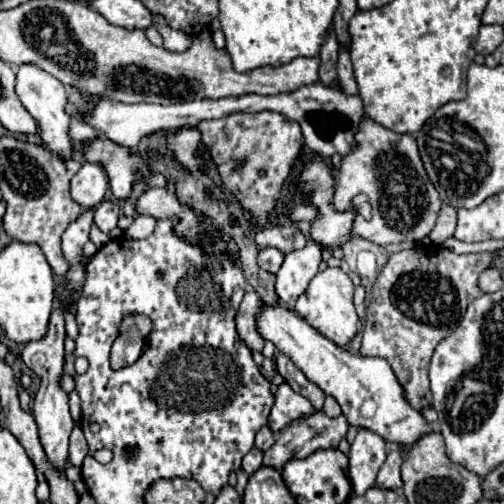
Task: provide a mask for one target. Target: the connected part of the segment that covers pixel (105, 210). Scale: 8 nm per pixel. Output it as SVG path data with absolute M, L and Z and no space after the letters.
M103 200L97 208L95 208L95 224L99 226L101 232L109 234L119 220L119 204L115 200Z

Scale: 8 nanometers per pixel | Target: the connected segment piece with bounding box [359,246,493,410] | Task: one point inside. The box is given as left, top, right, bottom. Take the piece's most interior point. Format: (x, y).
(419, 298)

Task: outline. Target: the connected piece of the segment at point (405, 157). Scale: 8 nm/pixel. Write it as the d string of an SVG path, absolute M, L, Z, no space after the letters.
M361 118L355 132L355 146L347 156L343 156L335 190L335 208L347 210L351 198L357 194L369 196L373 216L371 220L363 220L359 216L355 220L353 232L381 246L421 240L433 230L437 212L441 208L439 194L429 182L419 158L415 138L411 134L397 134L387 130L371 118Z

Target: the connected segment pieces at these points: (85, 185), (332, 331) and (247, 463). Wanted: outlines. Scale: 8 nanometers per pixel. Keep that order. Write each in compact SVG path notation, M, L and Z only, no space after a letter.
M83 164L71 180L71 196L81 208L95 208L109 188L105 170L99 164Z
M327 268L325 272L319 272L311 280L303 296L299 296L295 304L295 312L319 334L323 334L325 338L329 338L341 348L345 348L357 334L359 318L353 306L353 284L351 284L351 278L341 268Z
M251 448L249 452L247 452L247 456L243 458L243 470L247 472L247 474L253 474L259 466L263 464L263 452L259 450L259 448Z

